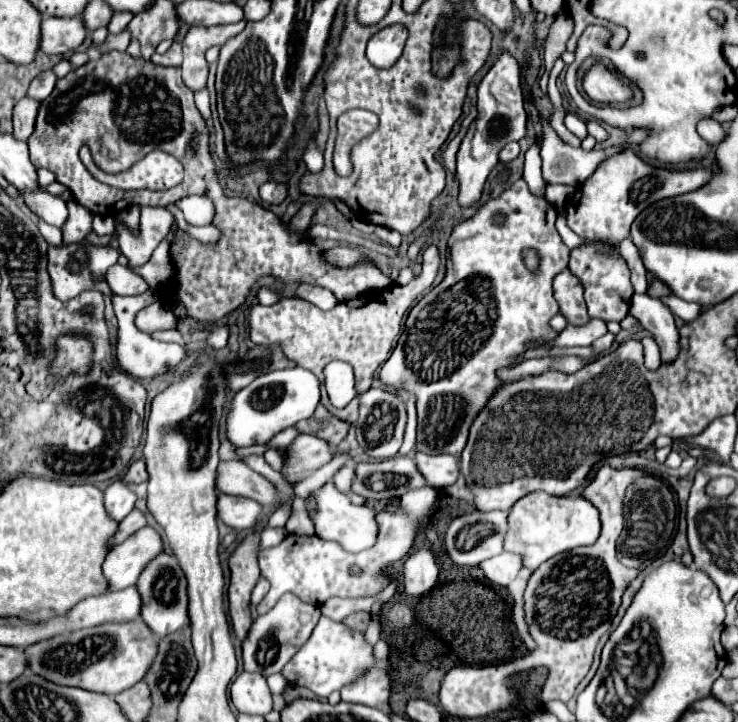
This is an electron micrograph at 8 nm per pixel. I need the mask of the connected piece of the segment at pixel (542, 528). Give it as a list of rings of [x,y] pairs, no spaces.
[[[530,493],[528,497],[522,497],[518,501],[510,515],[508,515],[508,535],[506,535],[506,551],[524,555],[524,567],[536,569],[540,563],[548,561],[550,557],[592,545],[596,537],[600,535],[602,523],[600,523],[600,511],[584,499],[580,493],[572,493],[568,497],[552,497],[548,493]]]

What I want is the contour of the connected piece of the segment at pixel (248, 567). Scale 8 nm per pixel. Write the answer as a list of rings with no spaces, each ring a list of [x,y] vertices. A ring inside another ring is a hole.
[[[250,535],[236,547],[236,551],[230,557],[232,579],[228,587],[228,603],[230,603],[228,611],[230,611],[232,631],[240,641],[246,639],[252,627],[248,589],[252,589],[256,579],[260,577],[256,555],[258,555],[258,535]]]

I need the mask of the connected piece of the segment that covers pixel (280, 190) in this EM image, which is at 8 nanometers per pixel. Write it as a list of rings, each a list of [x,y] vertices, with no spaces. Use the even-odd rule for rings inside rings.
[[[264,183],[260,187],[260,199],[264,203],[282,203],[286,199],[286,185],[282,185],[282,183]]]

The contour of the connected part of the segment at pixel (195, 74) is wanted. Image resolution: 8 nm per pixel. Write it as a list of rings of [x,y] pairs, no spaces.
[[[246,21],[232,25],[216,25],[216,27],[190,27],[184,37],[184,63],[182,63],[182,81],[192,89],[204,89],[208,77],[208,63],[204,53],[212,45],[222,45],[226,39],[234,37],[244,29]]]

